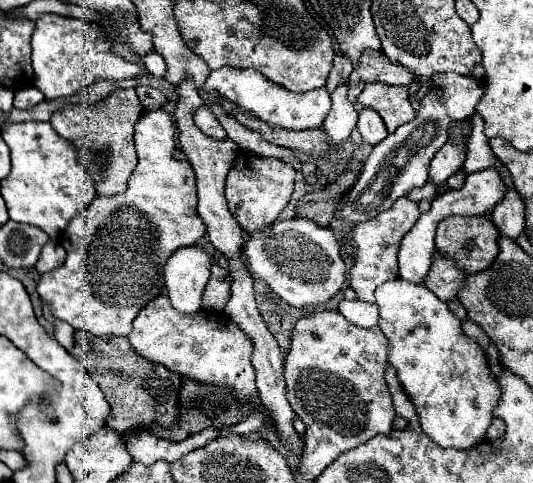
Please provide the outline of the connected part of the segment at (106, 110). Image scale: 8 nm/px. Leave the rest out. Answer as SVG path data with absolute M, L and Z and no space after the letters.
M133 88L117 90L109 98L93 104L93 106L65 106L63 110L55 112L51 118L53 130L71 140L95 180L95 188L99 196L115 196L127 188L127 180L137 166L135 154L135 124L141 118L145 108L141 106Z

